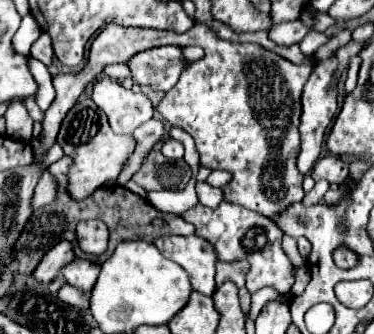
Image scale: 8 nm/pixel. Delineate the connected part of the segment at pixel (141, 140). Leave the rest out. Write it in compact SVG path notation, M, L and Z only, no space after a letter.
M155 119L143 123L139 129L133 131L133 139L135 139L137 145L135 145L135 151L131 153L131 159L127 159L127 167L123 167L123 171L121 171L119 177L117 177L119 185L125 185L125 183L131 179L131 175L133 175L135 171L139 171L145 153L147 153L157 141L161 141L163 135L165 135L163 123L161 123L161 121L155 121Z

